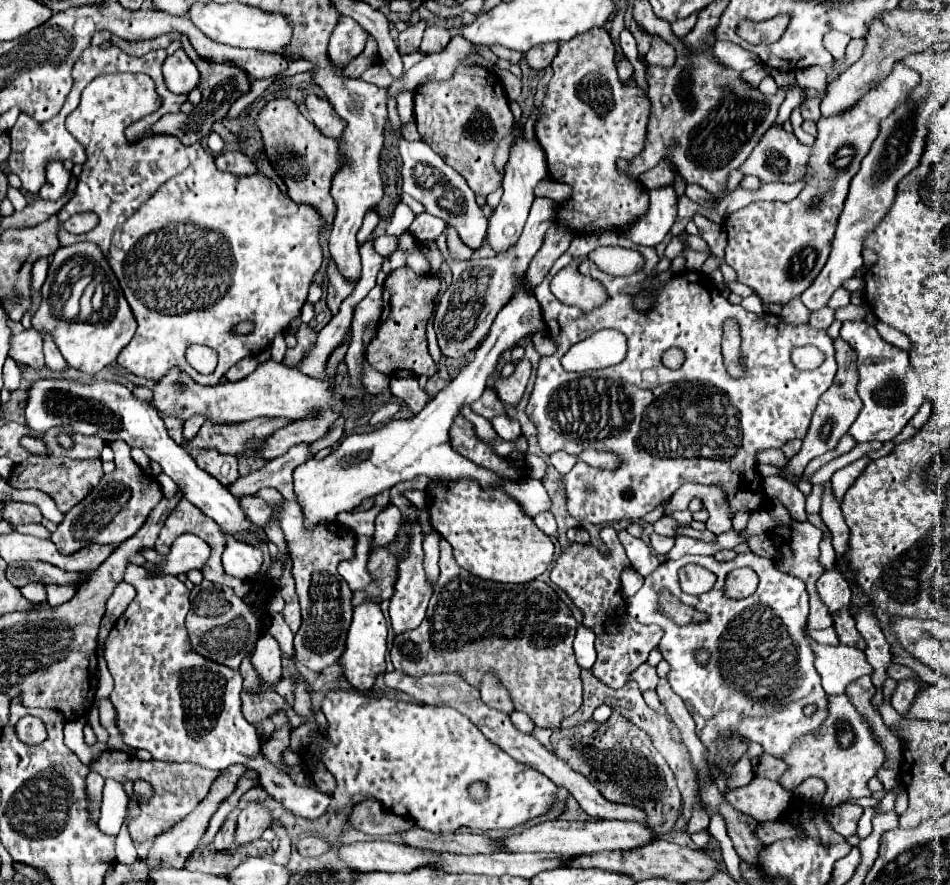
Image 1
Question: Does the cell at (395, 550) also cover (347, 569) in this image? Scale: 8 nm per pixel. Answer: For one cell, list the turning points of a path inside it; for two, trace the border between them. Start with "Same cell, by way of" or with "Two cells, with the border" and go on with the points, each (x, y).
Two cells, with the border (353, 592), (361, 592), (361, 590), (366, 590), (370, 585), (373, 585), (373, 575), (368, 569), (371, 548), (373, 548)

